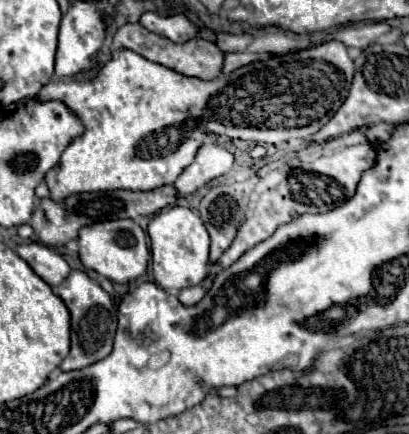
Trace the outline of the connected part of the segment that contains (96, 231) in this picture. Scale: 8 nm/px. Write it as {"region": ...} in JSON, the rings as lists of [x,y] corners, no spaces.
{"region":[[[105,220],[95,222],[79,232],[79,256],[85,268],[95,270],[103,276],[107,276],[113,282],[125,284],[133,278],[139,278],[147,270],[149,262],[149,248],[147,238],[141,226],[133,220]]]}

